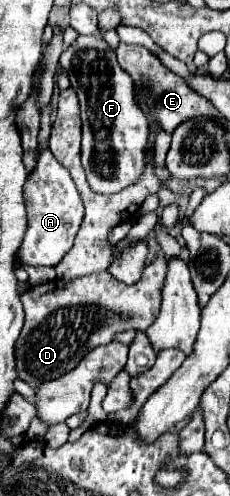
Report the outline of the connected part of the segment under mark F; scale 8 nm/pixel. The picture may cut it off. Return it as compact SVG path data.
M79 34L71 46L65 46L59 66L69 74L71 88L81 102L81 158L89 186L101 194L121 192L125 186L139 180L145 166L145 146L149 136L149 122L135 102L135 84L119 66L115 50L99 34Z

